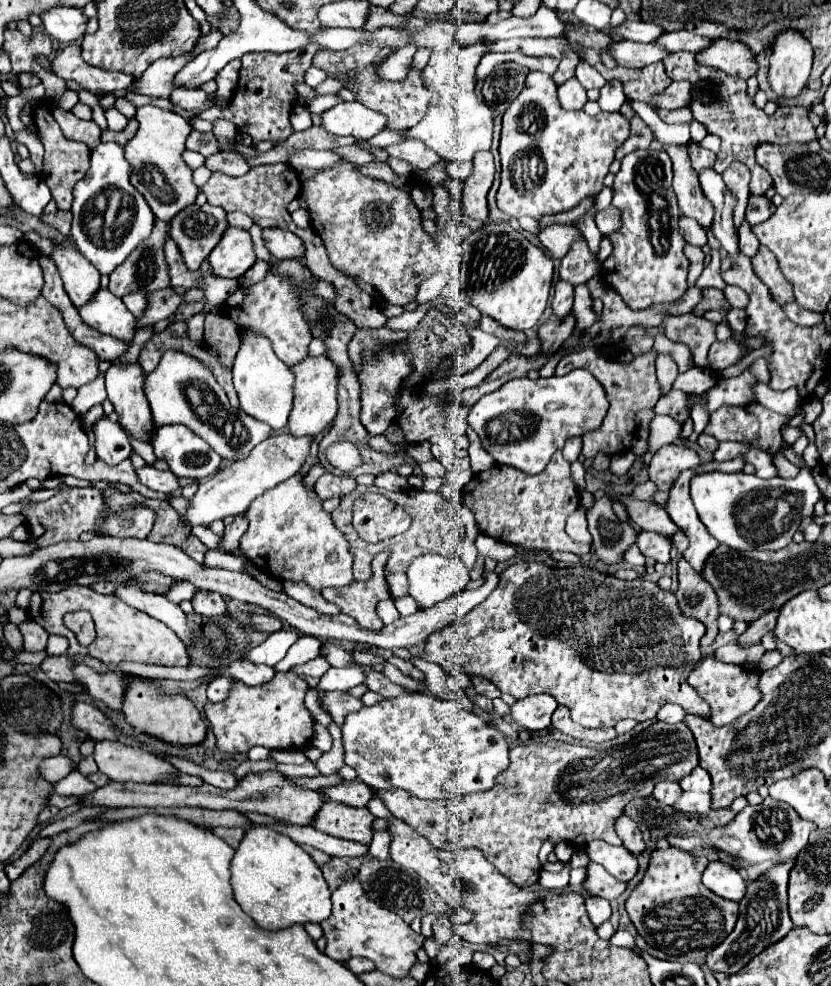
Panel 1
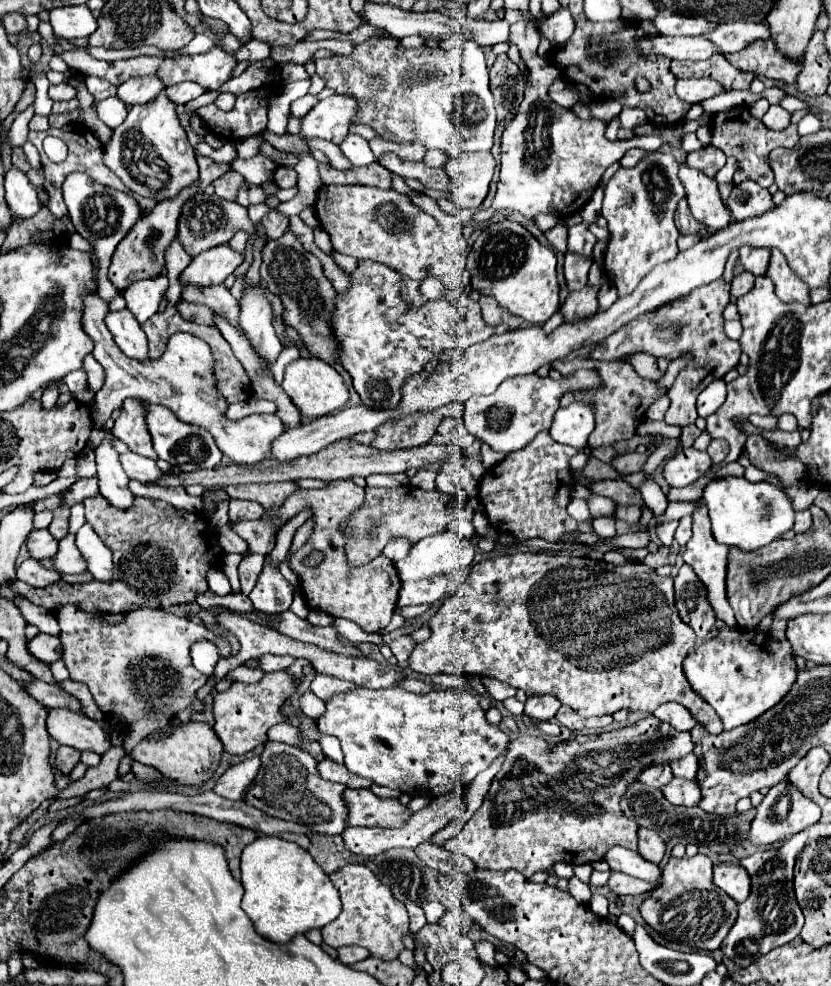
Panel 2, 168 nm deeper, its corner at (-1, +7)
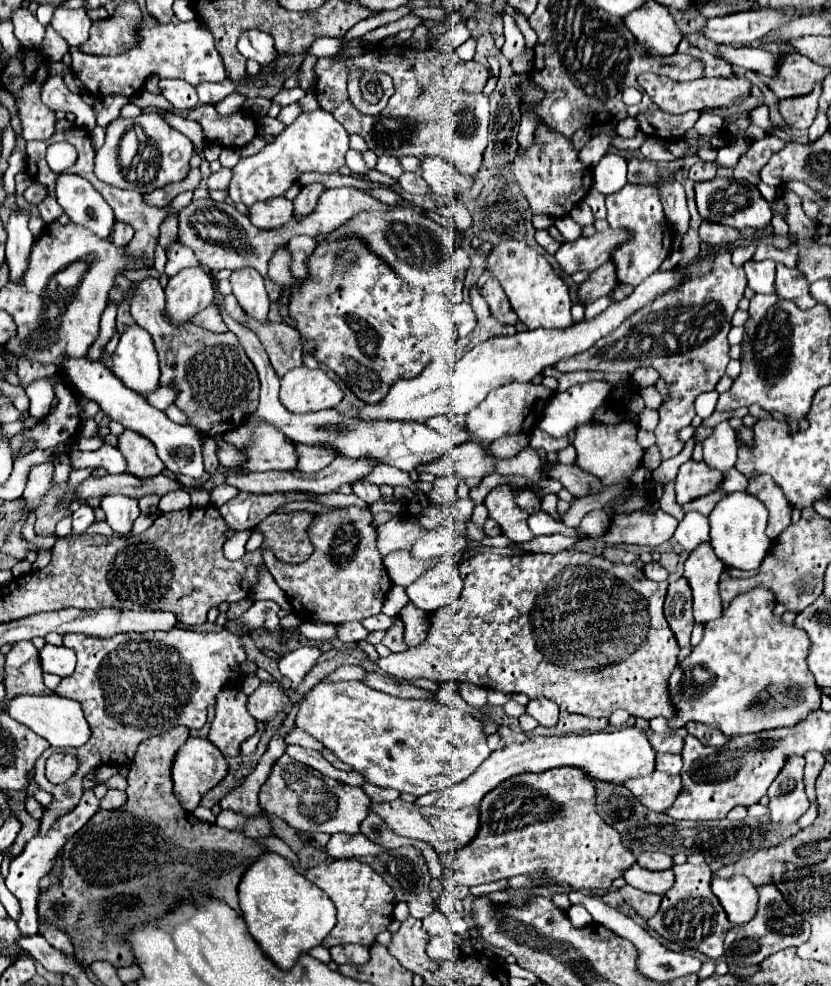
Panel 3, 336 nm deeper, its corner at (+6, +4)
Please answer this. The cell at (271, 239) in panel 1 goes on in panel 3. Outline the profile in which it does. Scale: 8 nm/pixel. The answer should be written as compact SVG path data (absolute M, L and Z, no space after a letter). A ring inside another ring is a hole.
M275 197L263 203L255 203L249 209L249 219L259 229L279 229L291 219L291 211L293 211L293 201L285 197L279 199Z

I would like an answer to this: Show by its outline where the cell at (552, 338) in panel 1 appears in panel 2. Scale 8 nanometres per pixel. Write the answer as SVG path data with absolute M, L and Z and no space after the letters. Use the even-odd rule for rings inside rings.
M584 286L578 292L570 292L566 302L560 308L560 314L564 314L566 322L578 320L580 316L590 316L598 310L598 290L594 286Z

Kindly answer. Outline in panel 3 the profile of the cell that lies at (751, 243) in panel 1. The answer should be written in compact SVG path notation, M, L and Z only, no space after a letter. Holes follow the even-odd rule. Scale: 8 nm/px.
M749 259L743 265L745 273L747 273L747 281L749 287L755 293L773 293L773 279L775 279L775 261L771 259L763 259L763 261L755 261Z

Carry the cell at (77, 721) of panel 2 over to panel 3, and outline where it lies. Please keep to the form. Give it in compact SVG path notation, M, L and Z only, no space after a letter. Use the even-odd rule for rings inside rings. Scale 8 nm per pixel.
M19 695L11 699L9 715L17 719L19 723L27 725L31 731L35 731L39 737L43 737L51 747L63 749L63 747L81 747L89 741L91 729L83 717L81 705L73 699L51 695L51 697L35 697L35 695Z

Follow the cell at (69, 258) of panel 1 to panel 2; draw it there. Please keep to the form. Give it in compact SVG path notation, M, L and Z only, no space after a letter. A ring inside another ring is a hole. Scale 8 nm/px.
M98 294L84 296L82 324L86 334L94 340L92 356L100 362L100 366L106 372L106 382L102 390L94 396L94 418L98 420L96 424L100 428L106 424L110 414L122 406L126 398L140 398L150 404L166 406L176 414L176 418L190 424L198 424L212 432L218 448L236 464L258 464L270 458L272 442L284 432L282 420L276 414L250 414L236 422L224 418L226 402L222 400L222 396L218 396L214 358L210 346L204 340L190 334L174 334L170 336L162 358L150 362L130 360L114 344L114 336L110 334L110 330L106 330L106 312L108 304Z

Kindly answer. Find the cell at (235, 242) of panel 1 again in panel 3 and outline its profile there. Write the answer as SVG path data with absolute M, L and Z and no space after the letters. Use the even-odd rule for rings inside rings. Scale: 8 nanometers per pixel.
M187 267L169 279L165 287L165 311L175 323L185 323L197 311L215 301L215 279L205 267Z

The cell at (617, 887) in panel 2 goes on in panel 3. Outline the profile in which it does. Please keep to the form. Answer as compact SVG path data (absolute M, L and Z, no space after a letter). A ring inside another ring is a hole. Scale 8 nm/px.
M625 885L625 887L617 889L617 891L625 899L625 903L629 903L643 919L651 919L651 915L655 915L655 911L659 909L661 895L645 893L645 891L639 891L639 889L631 887L631 885Z

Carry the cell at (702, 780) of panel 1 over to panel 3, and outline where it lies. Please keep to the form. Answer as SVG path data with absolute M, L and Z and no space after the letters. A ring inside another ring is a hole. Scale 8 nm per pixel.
M671 753L657 755L657 771L665 771L665 773L671 773L671 775L679 775L681 767L683 767L681 755L671 755Z

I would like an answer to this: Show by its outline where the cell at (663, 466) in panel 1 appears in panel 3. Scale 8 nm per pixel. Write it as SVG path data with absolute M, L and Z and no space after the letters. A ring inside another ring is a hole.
M689 459L679 467L675 477L675 495L677 503L683 505L691 499L711 493L723 481L723 473L707 467L703 461Z

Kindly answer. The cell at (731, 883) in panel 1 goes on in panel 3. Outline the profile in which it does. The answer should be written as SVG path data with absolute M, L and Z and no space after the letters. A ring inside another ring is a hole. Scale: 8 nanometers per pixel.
M735 875L729 879L713 877L711 891L717 895L731 923L747 923L747 919L753 919L757 891L747 877L743 875Z

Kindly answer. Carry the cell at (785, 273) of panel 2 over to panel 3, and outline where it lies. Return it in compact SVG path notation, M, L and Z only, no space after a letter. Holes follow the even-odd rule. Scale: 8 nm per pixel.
M777 263L775 293L781 299L793 301L799 309L815 307L815 299L809 295L809 283L803 279L803 275L799 275L799 271L789 269L783 263Z

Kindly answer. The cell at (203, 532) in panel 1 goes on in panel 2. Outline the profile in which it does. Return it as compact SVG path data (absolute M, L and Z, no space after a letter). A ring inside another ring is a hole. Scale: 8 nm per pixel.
M68 534L60 540L58 554L54 556L54 564L64 574L82 574L86 572L86 560L78 552L74 544L74 534Z

